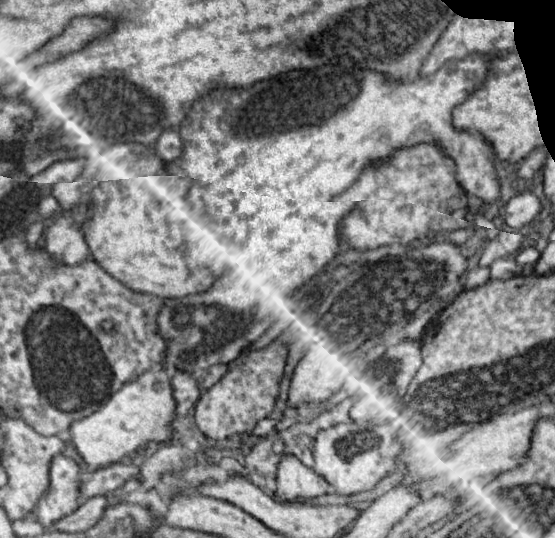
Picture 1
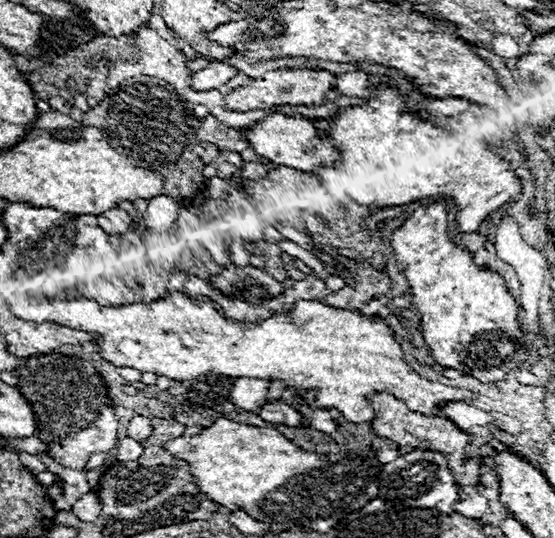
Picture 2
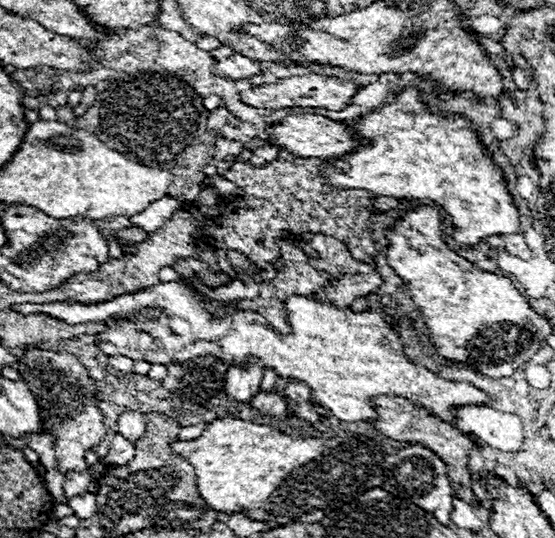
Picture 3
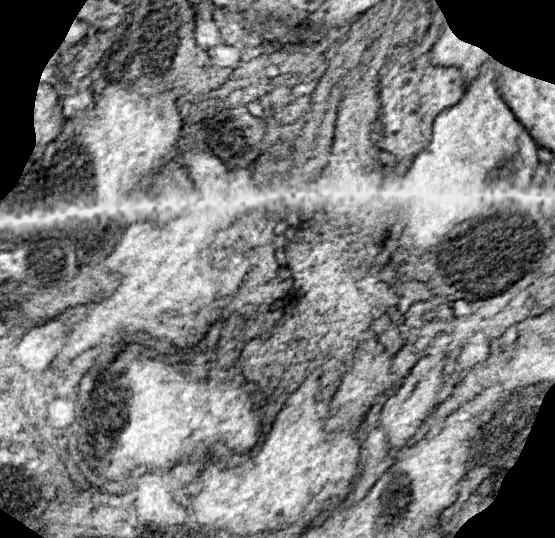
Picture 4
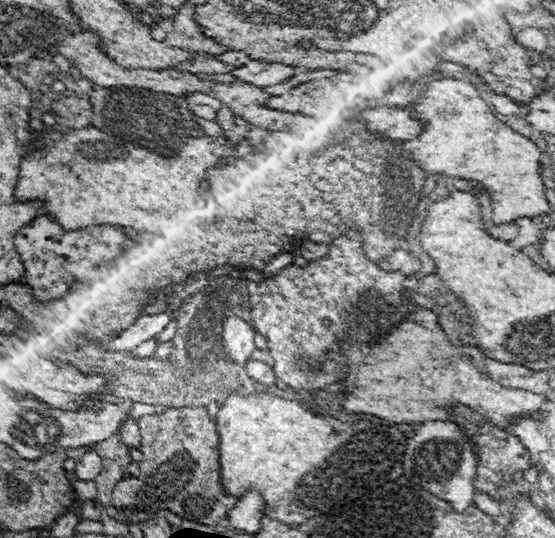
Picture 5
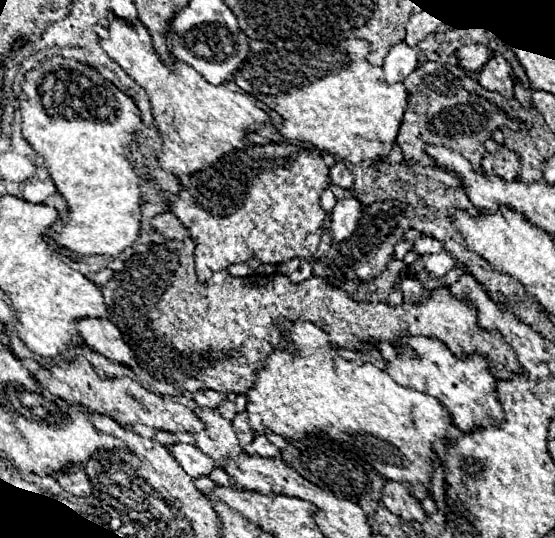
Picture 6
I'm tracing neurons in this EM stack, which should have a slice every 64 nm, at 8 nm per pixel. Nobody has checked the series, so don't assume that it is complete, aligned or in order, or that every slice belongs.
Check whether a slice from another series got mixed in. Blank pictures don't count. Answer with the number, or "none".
1

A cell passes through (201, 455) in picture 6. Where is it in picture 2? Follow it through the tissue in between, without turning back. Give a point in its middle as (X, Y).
(217, 74)

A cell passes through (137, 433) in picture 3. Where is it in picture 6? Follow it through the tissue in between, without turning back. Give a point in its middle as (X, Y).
(506, 162)

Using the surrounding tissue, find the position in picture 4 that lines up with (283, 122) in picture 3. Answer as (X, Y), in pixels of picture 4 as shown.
(400, 353)

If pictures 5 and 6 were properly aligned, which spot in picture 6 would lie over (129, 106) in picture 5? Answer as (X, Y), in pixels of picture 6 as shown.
(339, 477)

